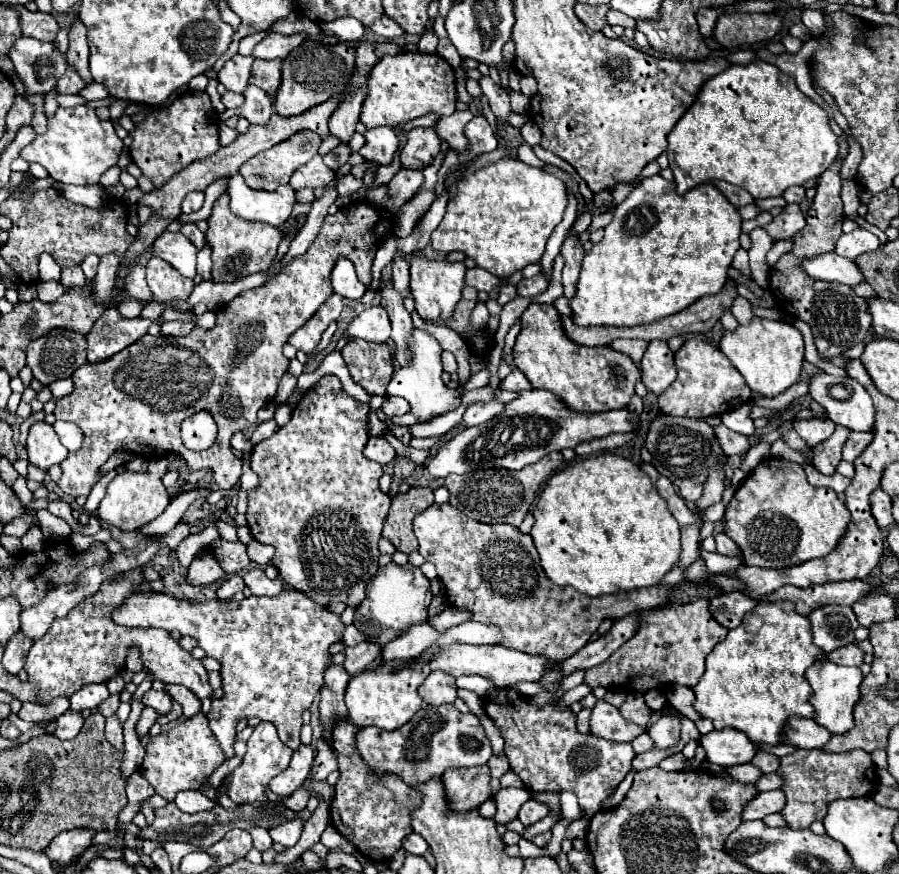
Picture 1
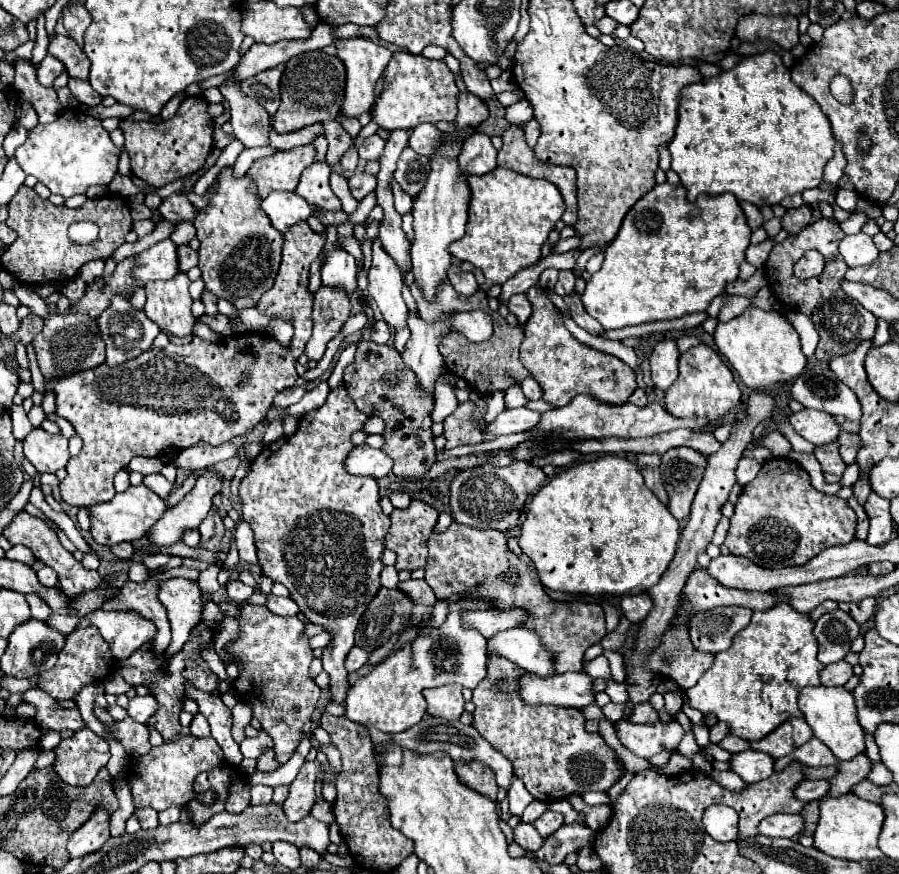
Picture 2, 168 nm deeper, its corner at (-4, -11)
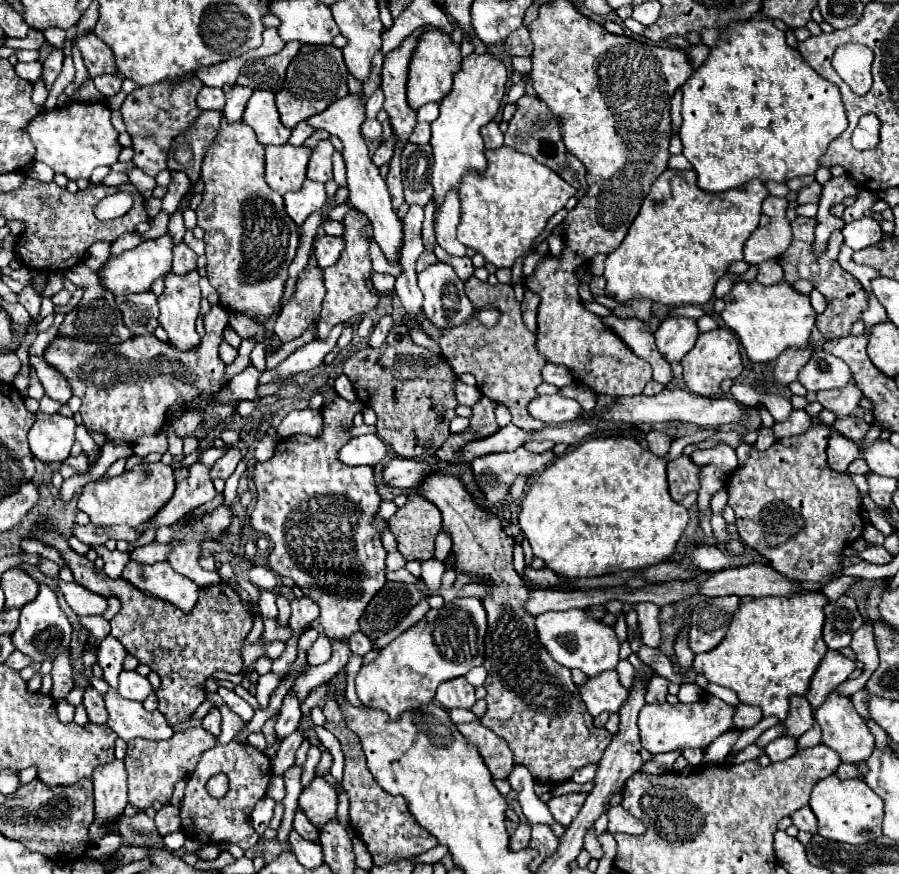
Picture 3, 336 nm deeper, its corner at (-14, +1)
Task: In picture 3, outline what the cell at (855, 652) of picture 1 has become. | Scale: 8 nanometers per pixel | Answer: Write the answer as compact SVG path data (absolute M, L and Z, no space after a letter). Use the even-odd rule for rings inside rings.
M828 650L824 660L820 662L820 668L816 670L816 676L812 678L810 684L810 692L808 692L808 702L812 708L818 708L826 694L832 692L838 684L842 684L844 680L848 680L848 676L856 670L856 664L846 658L844 654L836 652L836 650Z

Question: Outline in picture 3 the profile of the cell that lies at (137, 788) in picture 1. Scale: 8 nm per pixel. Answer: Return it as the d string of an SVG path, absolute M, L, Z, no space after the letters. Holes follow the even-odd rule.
M166 804L162 806L158 812L156 812L156 828L160 832L160 836L166 836L170 832L176 832L180 830L180 810L172 804Z

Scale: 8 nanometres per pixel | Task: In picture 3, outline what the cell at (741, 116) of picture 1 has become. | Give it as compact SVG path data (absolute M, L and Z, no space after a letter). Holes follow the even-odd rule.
M752 18L726 28L720 36L720 44L712 48L710 58L694 70L682 86L682 92L682 154L696 170L698 186L704 192L726 192L750 180L788 182L814 174L830 142L848 128L838 86L818 76L804 62L800 52L786 44L784 32L778 30L772 20Z

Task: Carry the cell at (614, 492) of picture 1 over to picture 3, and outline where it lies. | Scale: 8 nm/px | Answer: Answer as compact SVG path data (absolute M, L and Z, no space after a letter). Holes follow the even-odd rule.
M608 436L608 438L590 438L586 442L582 442L580 446L576 446L574 450L570 450L568 454L560 456L554 460L552 466L548 466L544 472L540 472L534 480L530 490L526 492L526 498L520 504L520 530L526 534L526 538L532 544L534 556L542 558L546 562L546 566L550 570L554 570L556 574L568 576L568 578L588 578L588 576L604 576L604 574L614 574L616 570L640 570L640 568L648 568L648 566L656 566L662 564L666 560L672 558L676 544L680 540L680 536L684 534L684 528L688 524L688 510L680 504L676 504L670 494L668 494L668 484L666 484L666 462L660 460L658 456L652 456L652 452L644 450L636 440L632 440L630 436Z

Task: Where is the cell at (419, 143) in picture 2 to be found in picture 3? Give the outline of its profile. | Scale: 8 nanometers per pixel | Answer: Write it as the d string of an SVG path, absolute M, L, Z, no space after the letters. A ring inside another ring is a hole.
M418 122L412 136L410 136L410 142L428 144L428 140L430 140L430 124L428 122Z

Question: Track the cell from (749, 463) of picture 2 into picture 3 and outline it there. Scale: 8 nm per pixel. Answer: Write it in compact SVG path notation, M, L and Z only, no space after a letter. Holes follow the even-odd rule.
M760 428L760 436L758 436L758 440L756 440L756 444L754 444L754 448L756 450L760 450L760 452L764 452L764 450L768 450L772 444L776 442L776 438L774 438L774 432L770 430L770 428Z

